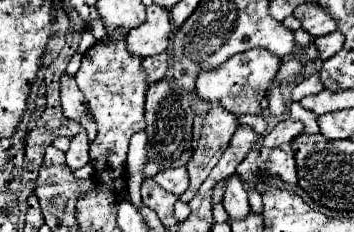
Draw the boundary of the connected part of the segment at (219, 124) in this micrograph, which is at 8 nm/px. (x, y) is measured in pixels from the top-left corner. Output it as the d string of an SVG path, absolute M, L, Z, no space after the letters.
M210 104L208 116L204 118L202 136L198 140L198 148L194 150L194 156L188 162L188 174L190 174L190 186L180 196L182 202L190 202L200 184L206 180L210 170L218 164L220 156L224 154L226 146L230 144L230 138L234 136L238 128L238 118L232 112L226 112L220 104Z

